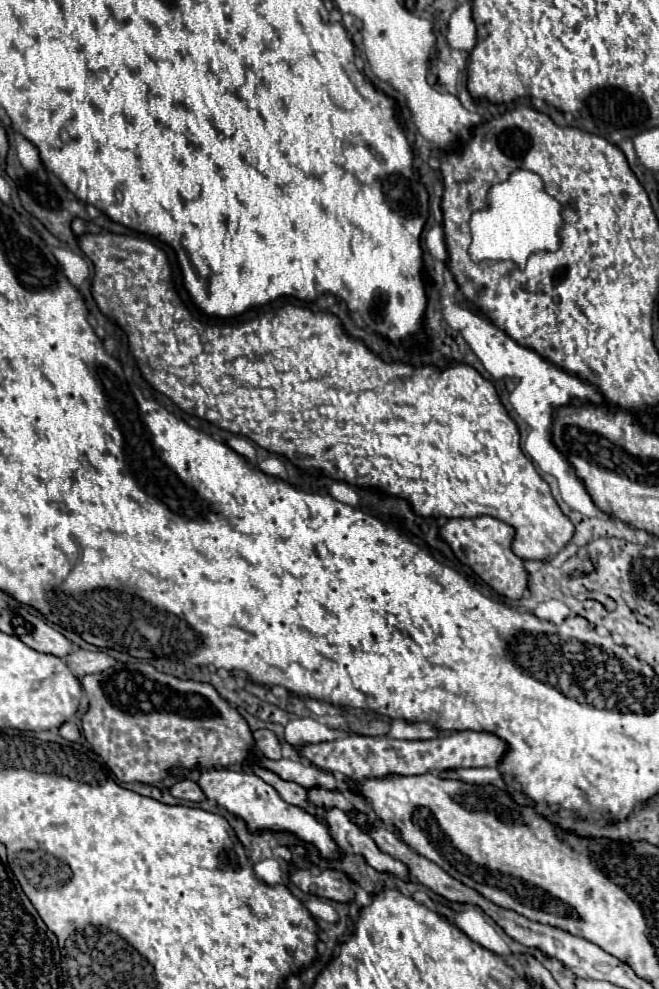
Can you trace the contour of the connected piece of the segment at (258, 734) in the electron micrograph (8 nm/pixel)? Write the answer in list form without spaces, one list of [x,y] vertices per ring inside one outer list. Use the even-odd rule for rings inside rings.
[[[270,729],[254,731],[254,739],[256,739],[256,749],[264,757],[268,757],[268,759],[282,759],[282,745],[280,745],[278,737]]]

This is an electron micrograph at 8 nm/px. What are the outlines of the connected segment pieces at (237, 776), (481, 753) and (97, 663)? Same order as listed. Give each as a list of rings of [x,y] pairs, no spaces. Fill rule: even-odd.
[[[220,769],[220,771],[202,771],[200,773],[200,781],[198,781],[200,789],[204,791],[204,795],[208,799],[214,799],[220,807],[224,807],[226,811],[242,817],[248,823],[248,829],[256,831],[256,829],[274,829],[274,831],[292,831],[296,837],[300,837],[306,843],[314,843],[318,847],[318,851],[322,853],[322,857],[328,859],[336,859],[340,849],[336,845],[336,841],[332,839],[332,835],[328,833],[328,827],[318,823],[310,813],[306,813],[300,807],[288,805],[278,791],[274,791],[274,787],[270,787],[268,783],[264,783],[262,779],[258,779],[252,771],[232,771],[232,769]]]
[[[460,731],[452,737],[438,737],[430,741],[398,741],[392,737],[366,737],[348,735],[330,743],[304,745],[298,751],[302,757],[310,759],[322,771],[338,771],[352,779],[384,777],[388,773],[398,775],[422,775],[432,771],[446,771],[458,767],[498,767],[506,753],[506,741],[498,739],[494,733],[486,731]]]
[[[78,649],[74,653],[70,653],[66,657],[66,663],[70,667],[70,671],[80,679],[84,675],[94,675],[94,673],[102,673],[110,667],[116,665],[116,659],[112,659],[110,655],[102,653],[102,651],[88,651],[88,649]]]

